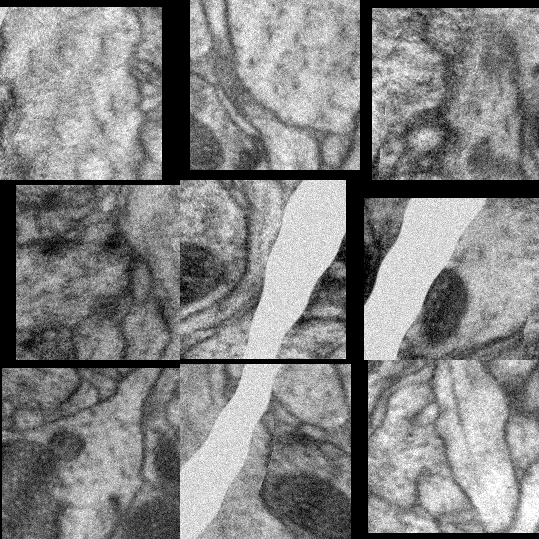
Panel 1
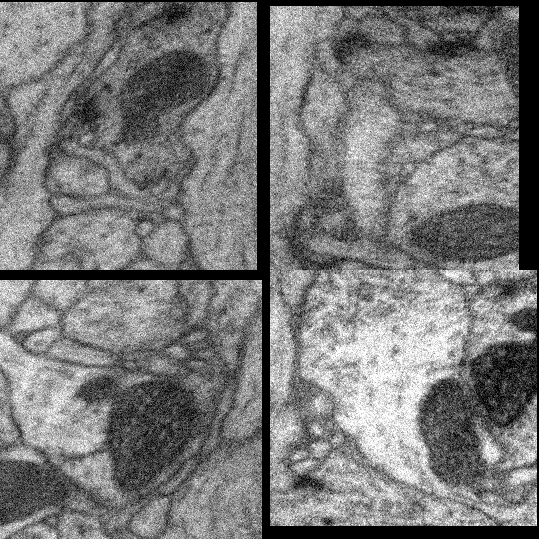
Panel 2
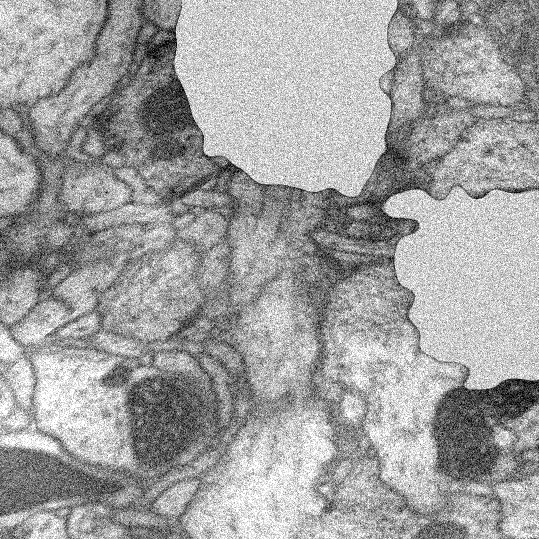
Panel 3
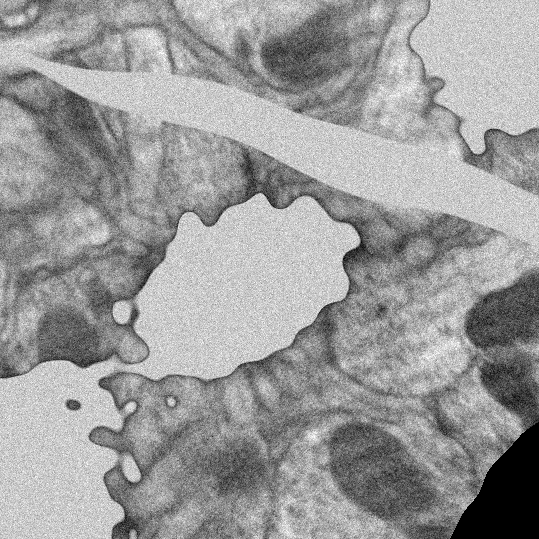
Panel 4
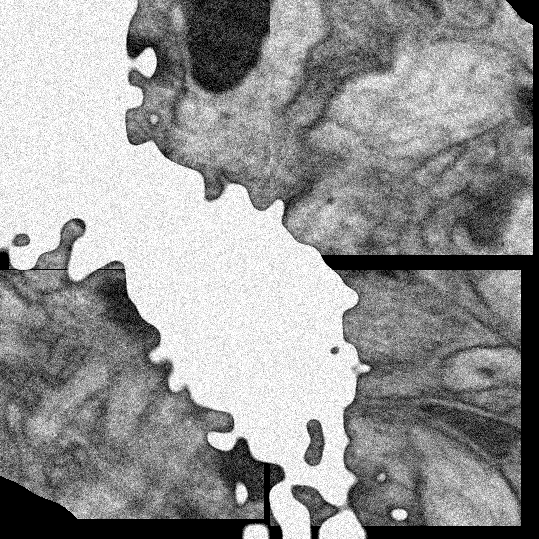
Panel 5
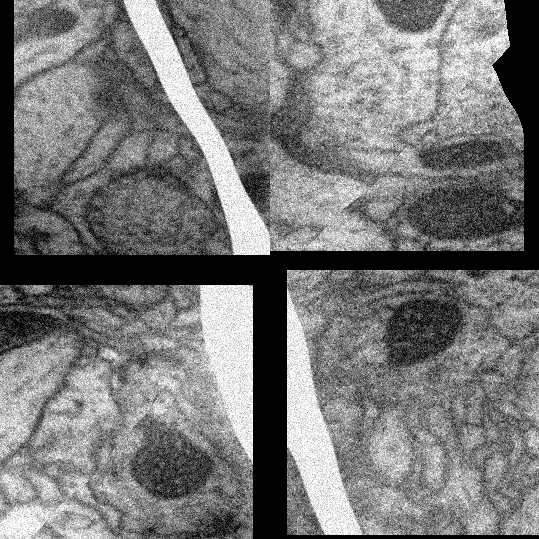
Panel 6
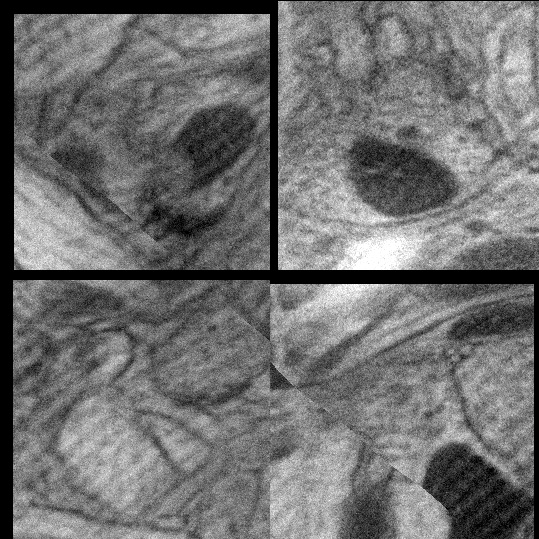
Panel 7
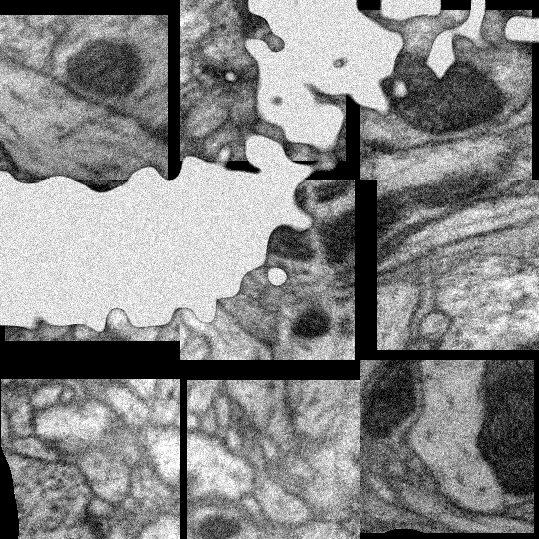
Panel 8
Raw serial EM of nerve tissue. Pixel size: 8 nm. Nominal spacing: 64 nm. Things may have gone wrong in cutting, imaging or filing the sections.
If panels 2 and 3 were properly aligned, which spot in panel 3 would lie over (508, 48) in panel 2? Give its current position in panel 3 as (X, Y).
(494, 22)

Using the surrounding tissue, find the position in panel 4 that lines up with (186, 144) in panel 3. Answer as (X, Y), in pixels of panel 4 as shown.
(103, 308)

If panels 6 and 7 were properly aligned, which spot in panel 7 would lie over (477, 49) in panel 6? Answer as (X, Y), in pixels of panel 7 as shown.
(501, 407)

